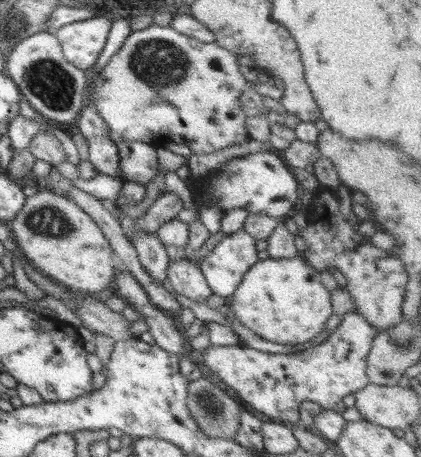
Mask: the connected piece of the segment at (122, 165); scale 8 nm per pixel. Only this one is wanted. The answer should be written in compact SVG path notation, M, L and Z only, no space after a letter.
M117 139L118 148L118 168L123 172L122 180L137 182L146 186L158 174L159 163L155 149L148 144L139 141L126 141Z

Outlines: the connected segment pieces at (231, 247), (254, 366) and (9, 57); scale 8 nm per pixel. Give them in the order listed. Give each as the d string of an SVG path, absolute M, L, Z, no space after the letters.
M245 231L225 235L200 263L201 271L213 290L230 298L248 269L259 261L255 238Z
M342 311L340 324L333 330L329 340L322 343L312 343L305 351L294 351L288 354L272 354L260 352L240 344L234 346L216 346L214 344L203 350L204 364L225 382L242 398L245 408L262 412L272 421L282 420L297 424L299 408L303 402L311 400L318 403L323 409L342 413L345 410L344 396L355 394L368 383L365 374L367 359L372 341L377 335L377 330L360 313L356 311Z
M39 32L24 40L17 41L11 51L6 54L4 63L7 78L14 81L21 96L28 100L30 106L44 118L59 123L72 123L79 119L79 113L85 108L87 87L89 86L89 72L70 64L63 55L63 50L57 36L52 32Z

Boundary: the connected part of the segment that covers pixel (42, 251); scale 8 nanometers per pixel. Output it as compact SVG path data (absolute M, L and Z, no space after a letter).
M44 188L38 190L25 200L8 228L26 259L58 286L100 297L114 290L117 261L112 247L92 218L68 197Z

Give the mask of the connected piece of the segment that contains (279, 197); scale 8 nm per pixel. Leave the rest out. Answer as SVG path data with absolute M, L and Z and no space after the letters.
M262 151L248 154L244 157L231 159L228 163L221 165L216 171L213 171L209 176L192 176L189 189L193 192L198 207L202 205L218 205L222 209L222 214L225 215L232 209L244 209L248 214L266 214L270 218L280 220L288 219L288 214L292 212L299 204L298 183L292 171L276 151Z

